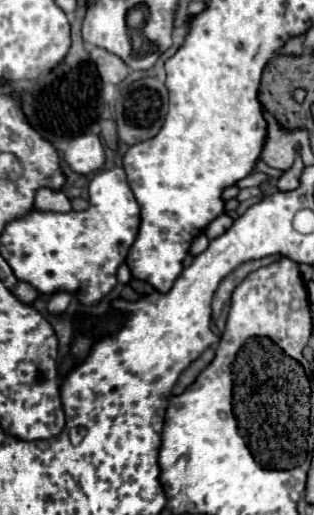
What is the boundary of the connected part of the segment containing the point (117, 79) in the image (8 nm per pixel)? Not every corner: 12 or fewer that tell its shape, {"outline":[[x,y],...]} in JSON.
{"outline":[[92,47],[104,83],[122,83],[130,71],[120,57]]}

